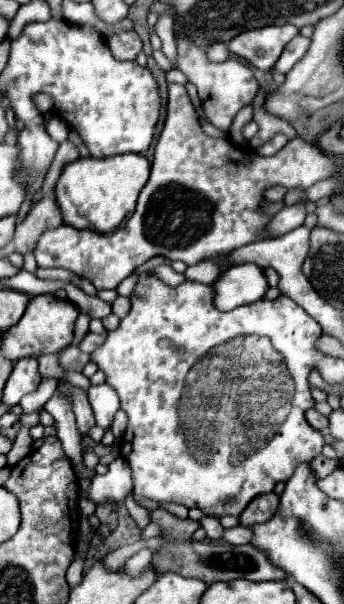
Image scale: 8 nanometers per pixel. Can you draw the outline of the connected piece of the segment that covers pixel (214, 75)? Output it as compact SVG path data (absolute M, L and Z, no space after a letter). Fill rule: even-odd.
M178 34L177 39L177 62L172 64L160 50L154 52L154 60L156 64L168 72L172 66L176 66L178 70L182 70L186 76L188 76L188 82L192 82L196 88L198 88L198 96L200 100L204 102L204 110L206 110L206 118L210 124L214 124L218 130L222 132L228 132L230 130L230 124L234 120L234 116L238 114L238 110L242 106L248 106L256 92L258 92L258 82L252 74L252 70L238 62L238 60L226 60L226 62L210 62L206 58L206 52L202 48L198 48L194 42L188 40L186 36Z

